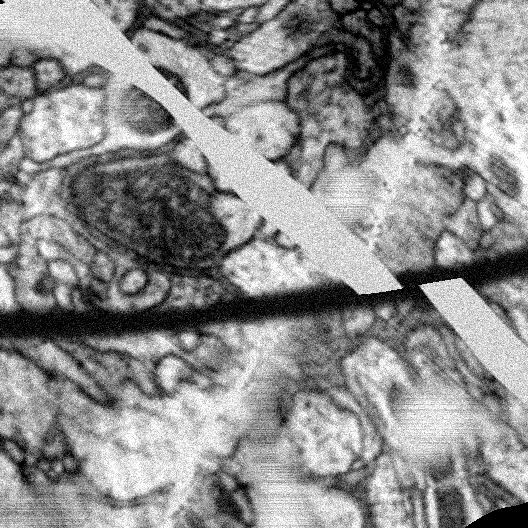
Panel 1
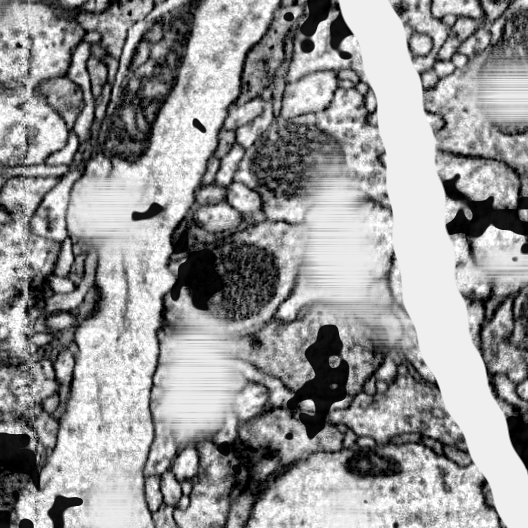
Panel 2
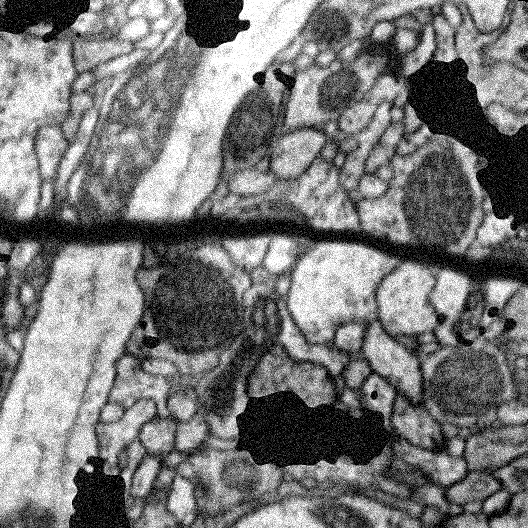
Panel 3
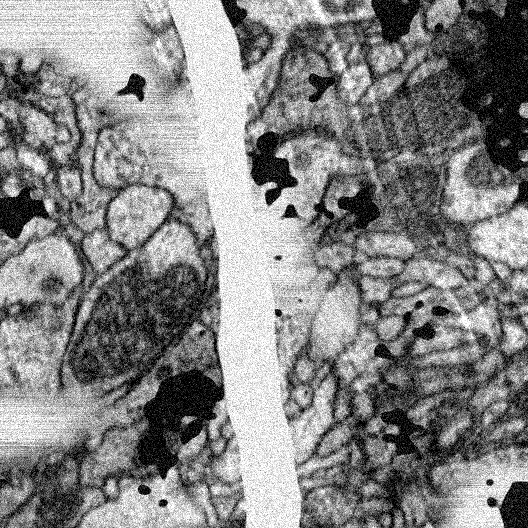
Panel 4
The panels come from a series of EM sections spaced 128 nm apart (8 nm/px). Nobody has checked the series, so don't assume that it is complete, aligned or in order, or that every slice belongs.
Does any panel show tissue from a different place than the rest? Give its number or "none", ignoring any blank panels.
none

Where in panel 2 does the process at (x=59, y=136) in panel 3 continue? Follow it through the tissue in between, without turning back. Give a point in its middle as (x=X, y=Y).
(x=67, y=99)

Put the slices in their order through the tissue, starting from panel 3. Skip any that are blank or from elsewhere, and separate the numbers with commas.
3, 2, 1, 4

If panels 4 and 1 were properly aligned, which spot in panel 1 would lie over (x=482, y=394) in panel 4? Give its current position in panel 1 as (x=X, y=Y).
(x=158, y=481)

